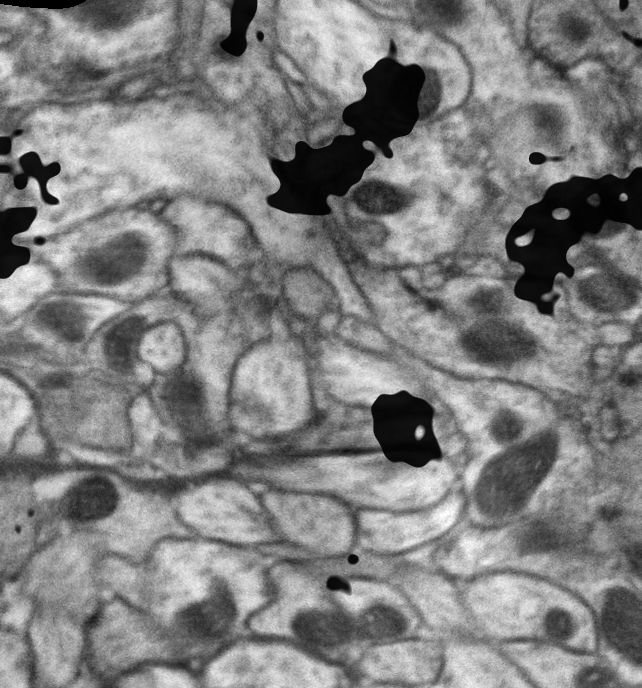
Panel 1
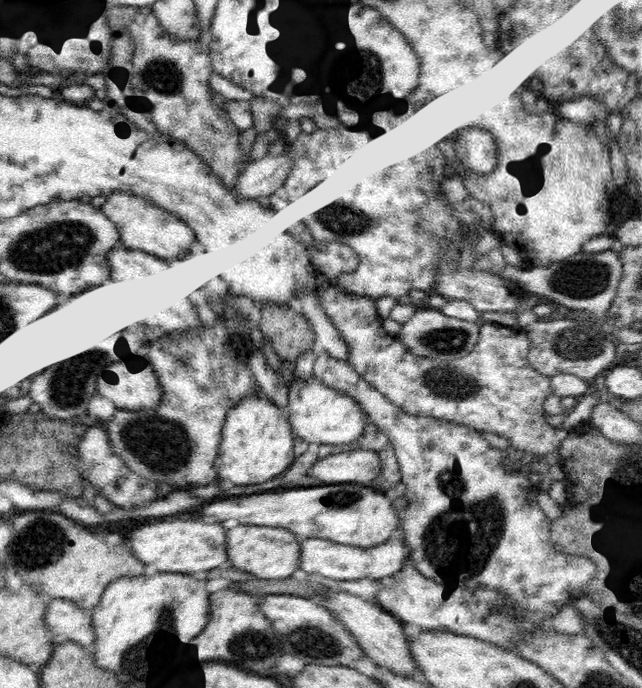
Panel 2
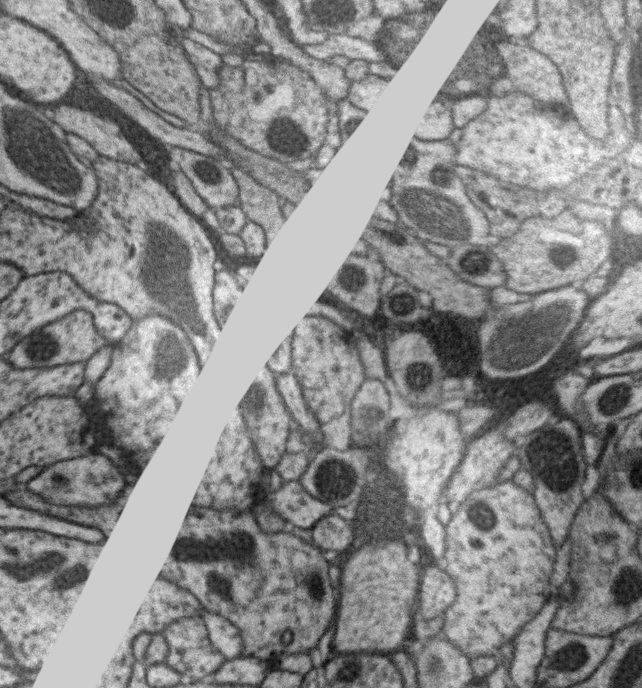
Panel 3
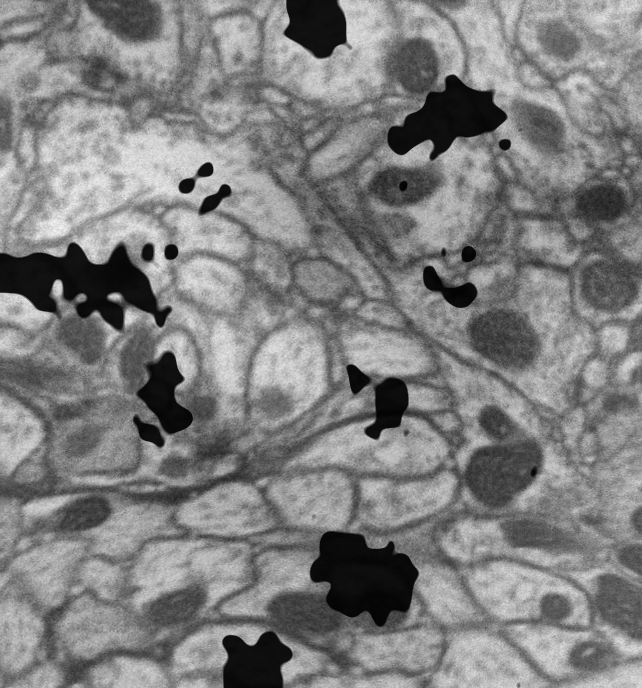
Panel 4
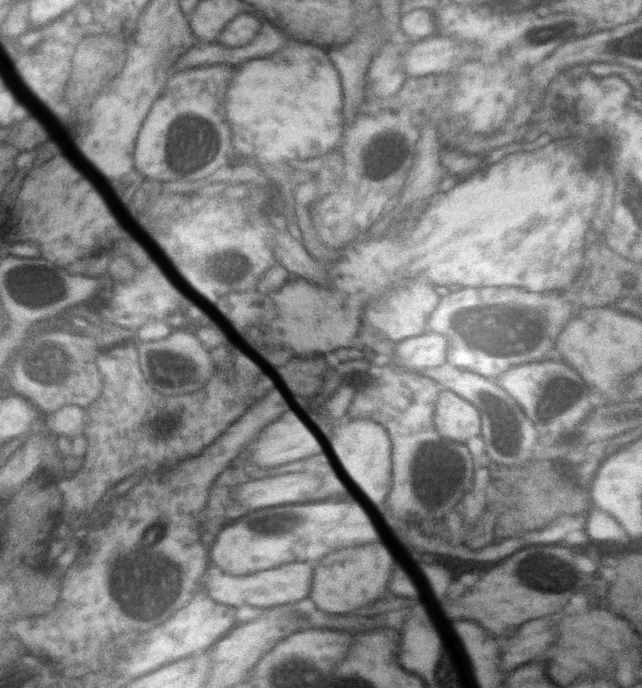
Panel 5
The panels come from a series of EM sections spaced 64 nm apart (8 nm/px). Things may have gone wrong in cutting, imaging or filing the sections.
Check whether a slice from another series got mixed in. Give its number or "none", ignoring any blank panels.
3

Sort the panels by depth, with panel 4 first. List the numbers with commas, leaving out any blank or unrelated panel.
4, 1, 2, 5

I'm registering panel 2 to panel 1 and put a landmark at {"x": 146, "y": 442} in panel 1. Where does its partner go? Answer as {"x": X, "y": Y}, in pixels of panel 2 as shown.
{"x": 102, "y": 482}

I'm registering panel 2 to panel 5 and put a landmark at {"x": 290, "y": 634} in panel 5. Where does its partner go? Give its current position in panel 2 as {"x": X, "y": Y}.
{"x": 314, "y": 602}

